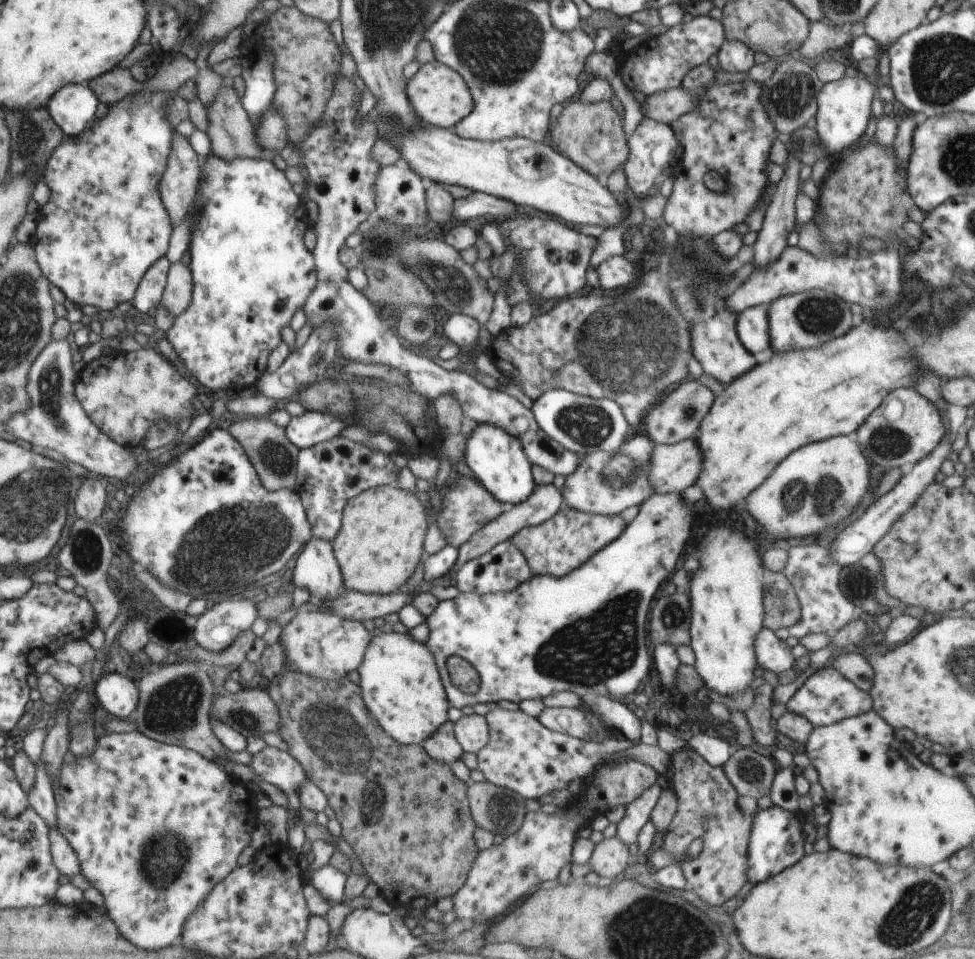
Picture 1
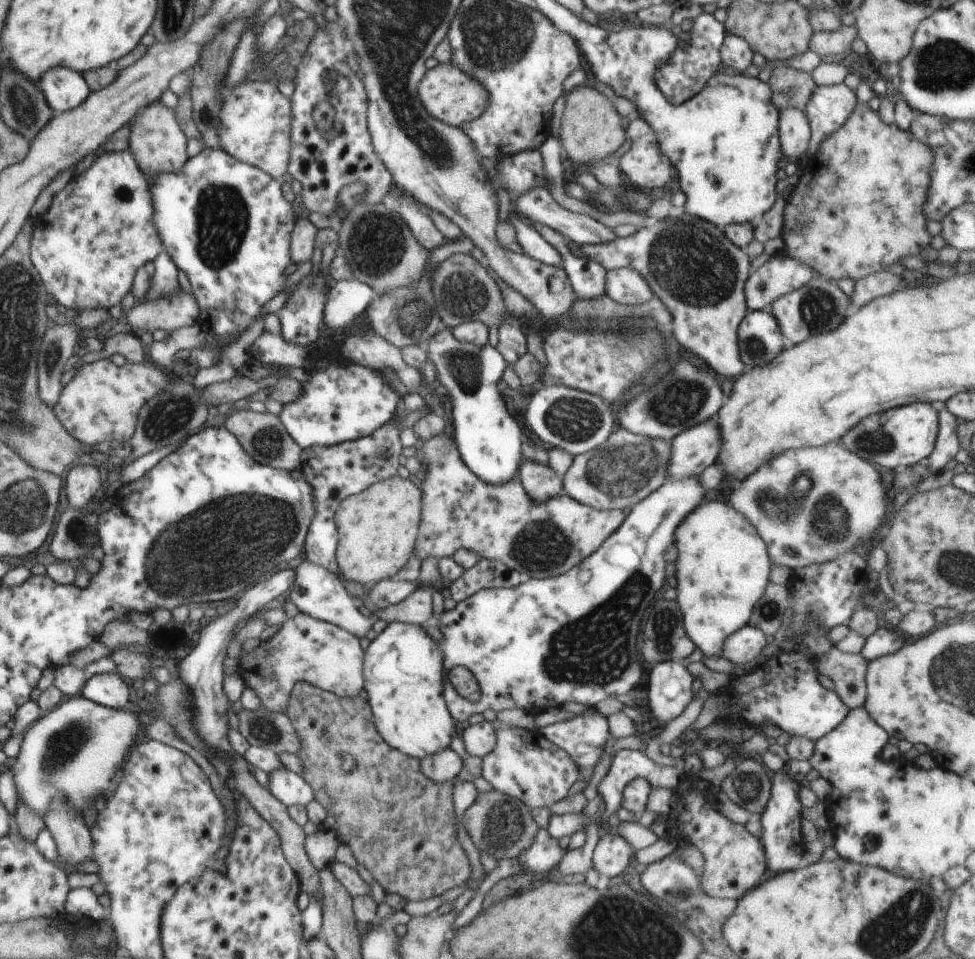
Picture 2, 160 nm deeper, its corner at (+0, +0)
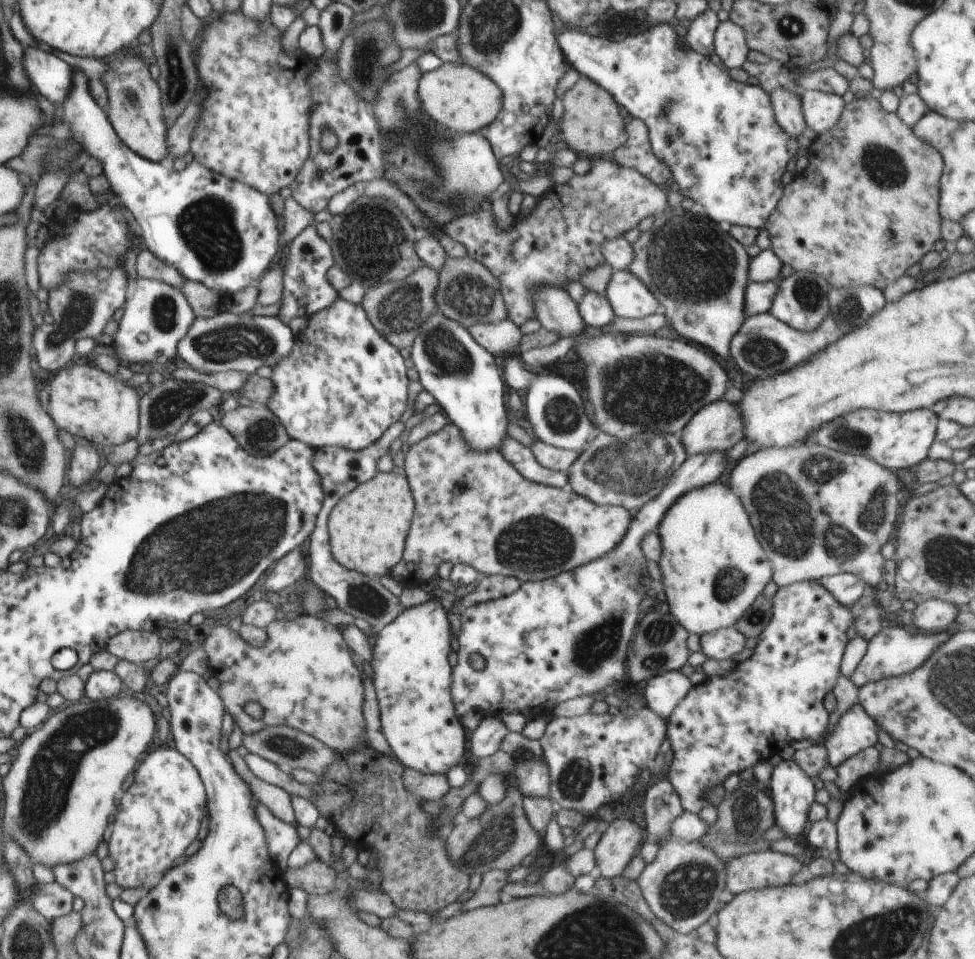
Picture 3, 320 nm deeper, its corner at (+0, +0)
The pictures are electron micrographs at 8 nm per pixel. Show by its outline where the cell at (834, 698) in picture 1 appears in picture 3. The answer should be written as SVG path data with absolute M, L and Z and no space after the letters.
M818 581L797 582L779 588L771 599L771 619L757 636L752 655L728 674L712 675L680 700L667 722L666 739L673 750L666 775L678 793L685 812L698 815L708 804L705 795L729 777L754 769L758 763L779 755L792 742L808 740L817 745L829 725L824 708L826 694L833 691L839 677L840 661L848 644L848 628L855 618L851 607L840 604Z

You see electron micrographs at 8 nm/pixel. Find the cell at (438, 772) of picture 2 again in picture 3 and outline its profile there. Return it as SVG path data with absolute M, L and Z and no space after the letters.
M404 769L401 776L405 790L422 802L438 801L447 797L450 790L446 775L425 775L414 769Z

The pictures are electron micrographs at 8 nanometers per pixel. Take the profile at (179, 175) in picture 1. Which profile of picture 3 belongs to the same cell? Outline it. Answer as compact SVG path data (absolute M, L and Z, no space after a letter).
M132 48L126 50L118 50L108 58L108 70L102 74L102 84L108 90L108 100L110 100L110 110L108 110L108 120L114 128L114 132L118 134L118 138L132 148L135 154L147 159L151 162L164 162L168 159L168 144L166 144L166 136L168 136L169 127L166 126L166 116L164 108L162 108L162 96L158 84L151 78L149 66L142 60L142 56L138 52L134 52Z

